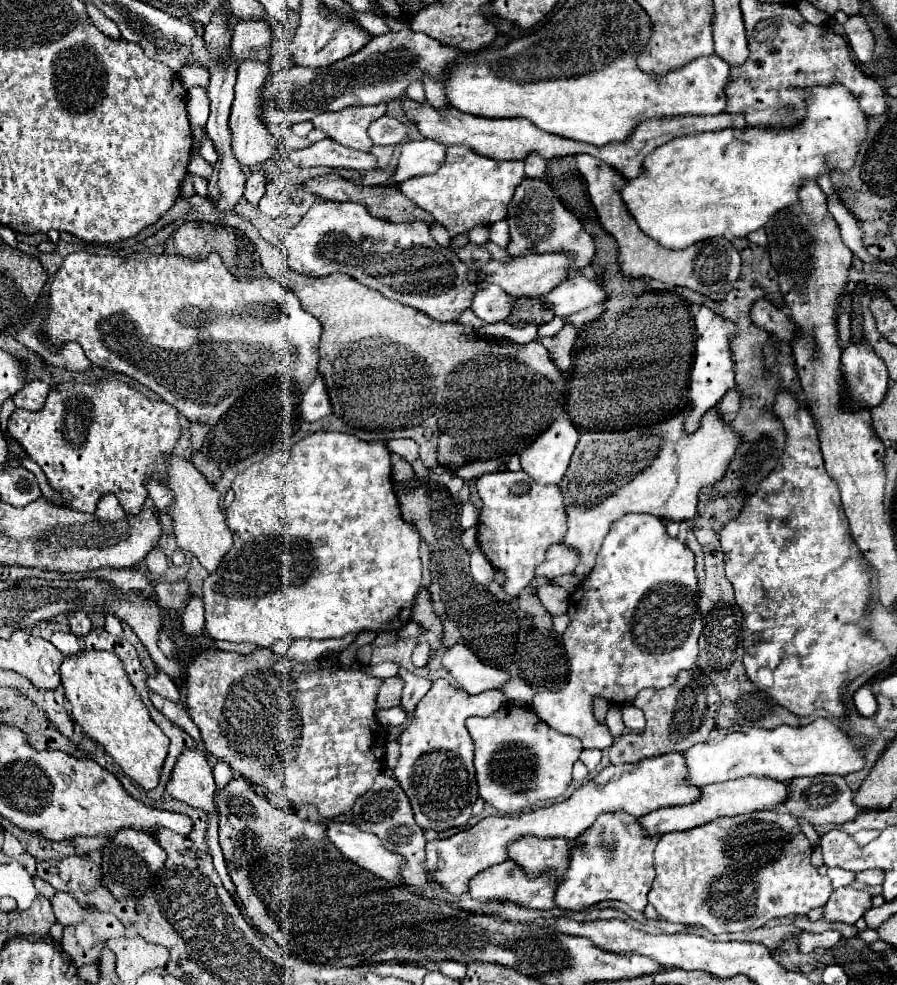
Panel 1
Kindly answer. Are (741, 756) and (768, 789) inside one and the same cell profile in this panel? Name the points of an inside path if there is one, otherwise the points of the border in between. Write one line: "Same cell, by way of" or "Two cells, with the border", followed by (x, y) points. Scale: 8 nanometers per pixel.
Two cells, with the border (702, 787), (750, 775), (768, 776), (773, 777), (775, 780), (791, 782)

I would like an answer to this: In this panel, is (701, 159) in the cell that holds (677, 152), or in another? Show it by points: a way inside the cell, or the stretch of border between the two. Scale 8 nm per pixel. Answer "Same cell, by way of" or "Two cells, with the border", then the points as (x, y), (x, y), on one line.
Same cell, by way of (700, 158)

